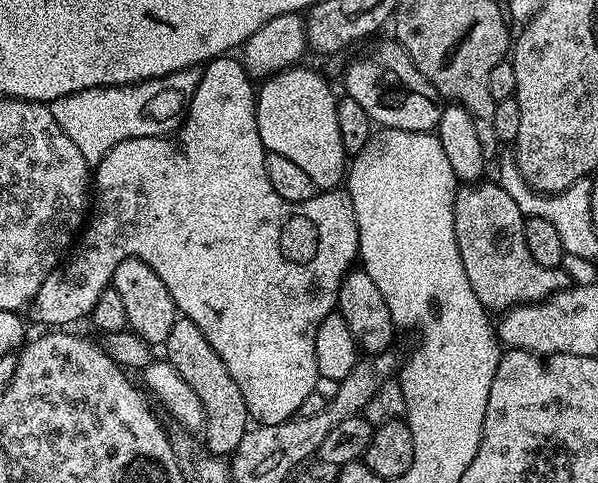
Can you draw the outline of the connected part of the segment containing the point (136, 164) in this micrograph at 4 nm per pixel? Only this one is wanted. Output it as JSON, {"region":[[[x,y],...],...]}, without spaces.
{"region":[[[239,56],[215,57],[200,69],[200,82],[190,99],[188,112],[175,133],[167,137],[149,135],[142,139],[117,141],[116,146],[109,149],[100,164],[95,166],[94,208],[78,244],[71,250],[72,261],[65,260],[52,269],[50,275],[46,275],[46,279],[42,279],[42,287],[38,287],[38,291],[32,296],[30,310],[32,309],[34,320],[48,325],[44,327],[72,327],[68,325],[74,324],[76,317],[87,318],[91,314],[93,301],[98,299],[98,295],[102,295],[104,289],[109,288],[110,279],[118,263],[131,257],[142,259],[142,263],[149,265],[158,274],[158,279],[166,283],[166,291],[170,291],[170,299],[174,299],[177,314],[196,324],[198,331],[206,335],[210,347],[218,351],[218,359],[226,363],[226,371],[234,375],[234,383],[238,383],[238,388],[242,390],[242,399],[246,399],[249,418],[260,425],[277,425],[293,420],[300,412],[302,399],[317,392],[316,381],[318,382],[320,372],[314,359],[314,335],[318,335],[318,323],[322,323],[322,319],[326,319],[326,315],[330,315],[336,309],[338,291],[342,287],[344,277],[351,273],[357,264],[360,256],[360,236],[356,217],[296,217],[296,203],[282,199],[282,195],[278,195],[278,191],[270,187],[264,162],[266,150],[258,135],[256,122],[256,90],[257,86],[253,78],[248,76],[244,62]]]}

